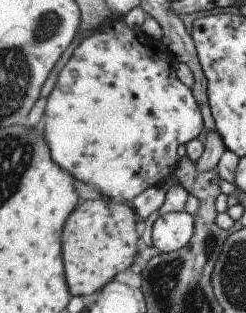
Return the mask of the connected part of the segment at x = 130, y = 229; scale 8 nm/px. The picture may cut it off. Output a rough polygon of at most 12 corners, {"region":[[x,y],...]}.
{"region":[[80,201],[65,226],[73,297],[94,295],[137,253],[127,204]]}

